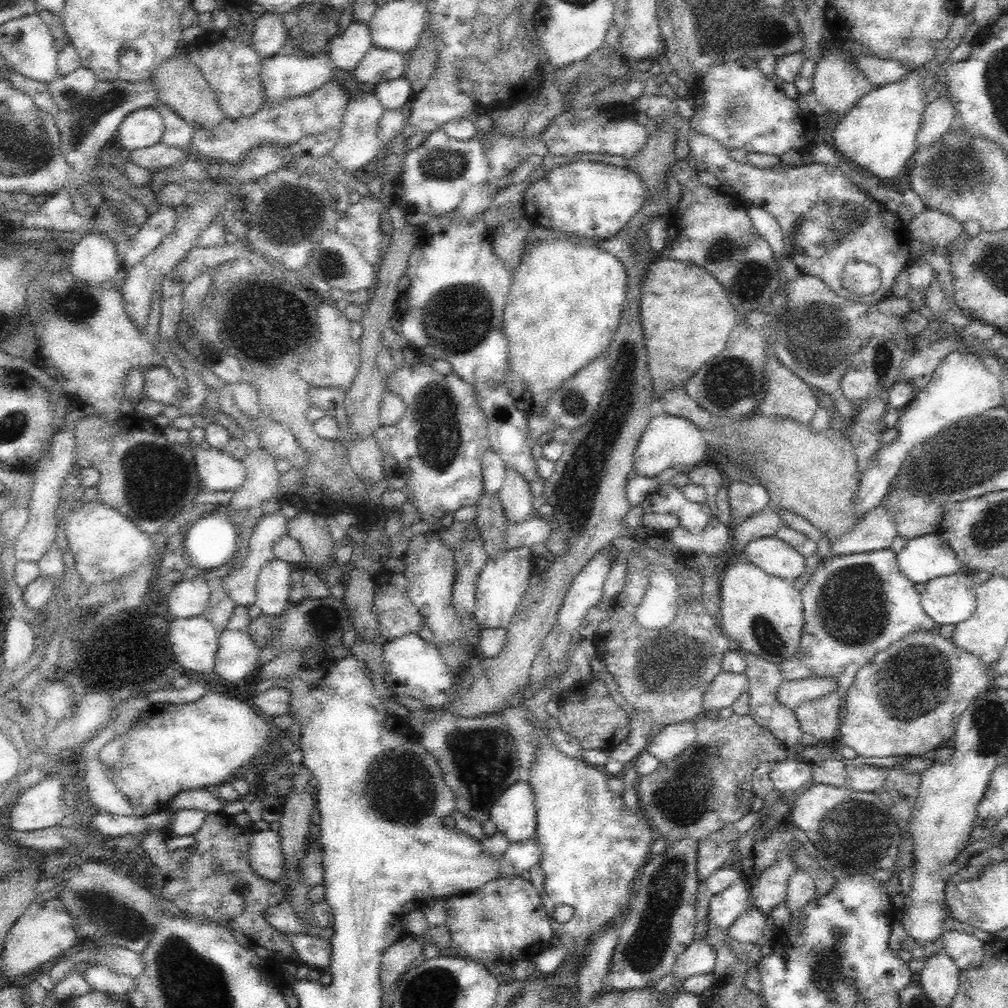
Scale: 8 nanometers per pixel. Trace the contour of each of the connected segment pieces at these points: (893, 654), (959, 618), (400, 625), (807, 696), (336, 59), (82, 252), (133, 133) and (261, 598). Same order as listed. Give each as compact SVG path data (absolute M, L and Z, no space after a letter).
M916 631L907 634L904 638L894 642L894 645L890 646L887 650L882 650L882 652L876 654L876 656L870 660L868 666L862 666L862 670L858 670L858 674L855 675L856 679L854 680L853 686L850 686L843 700L842 720L838 730L838 732L840 732L840 740L846 746L853 748L857 756L863 756L864 758L876 758L876 756L878 756L878 758L887 756L903 756L904 758L914 756L922 757L925 752L944 746L944 742L952 738L952 736L954 737L958 722L968 706L972 705L982 692L986 692L986 690L993 687L991 673L991 667L980 662L971 652L962 650L962 648L958 649L958 646L954 645L954 641L951 638L944 638L939 632Z
M962 571L928 581L920 598L924 612L939 625L965 621L977 605L974 579Z
M404 572L392 574L386 584L378 584L373 601L380 634L386 641L418 633L425 624L424 617L408 597Z
M814 676L804 680L786 680L778 688L780 704L796 711L810 700L820 699L838 688L838 681L834 678Z
M354 20L330 40L328 56L334 69L353 71L372 47L368 25Z
M98 232L84 235L72 250L68 269L87 284L113 281L122 271L116 244Z
M141 108L124 118L119 124L114 140L122 144L122 153L126 154L129 151L158 143L163 132L164 121L158 109Z
M276 558L262 566L256 583L256 602L254 605L268 616L279 616L290 606L290 576L292 568L289 562Z

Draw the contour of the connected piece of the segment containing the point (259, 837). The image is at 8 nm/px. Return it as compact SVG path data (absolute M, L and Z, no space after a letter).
M272 829L256 830L249 844L250 868L260 877L282 883L285 858L281 851L280 835Z

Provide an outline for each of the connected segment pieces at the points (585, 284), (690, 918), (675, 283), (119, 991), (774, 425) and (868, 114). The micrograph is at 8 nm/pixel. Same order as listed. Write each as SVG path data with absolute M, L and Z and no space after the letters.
M568 240L538 241L513 270L503 311L508 341L508 391L518 410L530 414L534 405L546 406L550 395L577 370L605 354L620 325L625 307L628 273L623 262L598 248Z
M680 838L670 846L666 845L662 853L651 855L642 868L642 875L637 879L634 895L627 906L627 915L619 922L618 945L614 949L606 977L606 992L653 989L662 976L670 980L676 958L695 941L698 843L699 840L693 838Z
M656 258L643 276L640 317L647 350L647 365L654 396L682 387L708 360L726 348L738 313L718 280L692 262Z
M102 962L88 966L83 975L89 987L100 992L121 996L137 988L134 977L112 971L108 964Z
M739 414L738 416L714 418L712 428L708 428L708 430L704 431L703 436L706 443L708 443L708 446L713 446L721 451L724 450L724 455L729 458L735 458L737 462L741 462L742 465L746 466L748 471L752 471L752 473L754 473L754 477L756 477L757 482L762 483L767 488L770 503L776 510L784 508L784 510L789 510L794 514L798 514L798 516L803 516L816 528L820 529L822 533L827 534L830 542L832 539L838 538L840 534L848 532L848 530L850 530L850 528L852 528L852 526L854 526L854 524L856 524L860 519L858 518L858 515L854 513L854 494L856 494L856 490L858 490L858 484L861 478L860 469L858 469L858 463L855 460L854 446L852 446L850 439L848 439L848 436L846 436L842 430L833 429L832 427L826 428L826 430L814 430L810 423L804 424L788 416L764 416L762 414L760 416L755 415L748 417L744 414Z
M923 69L909 71L902 80L874 87L864 94L836 124L833 131L836 152L880 179L898 176L916 150L916 134L927 105L922 89L924 73Z

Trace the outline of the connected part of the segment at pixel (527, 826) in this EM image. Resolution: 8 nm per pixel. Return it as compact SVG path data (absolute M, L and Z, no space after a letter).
M522 778L503 792L494 804L489 819L494 822L498 832L504 833L510 842L524 842L535 838L535 795L527 780Z

